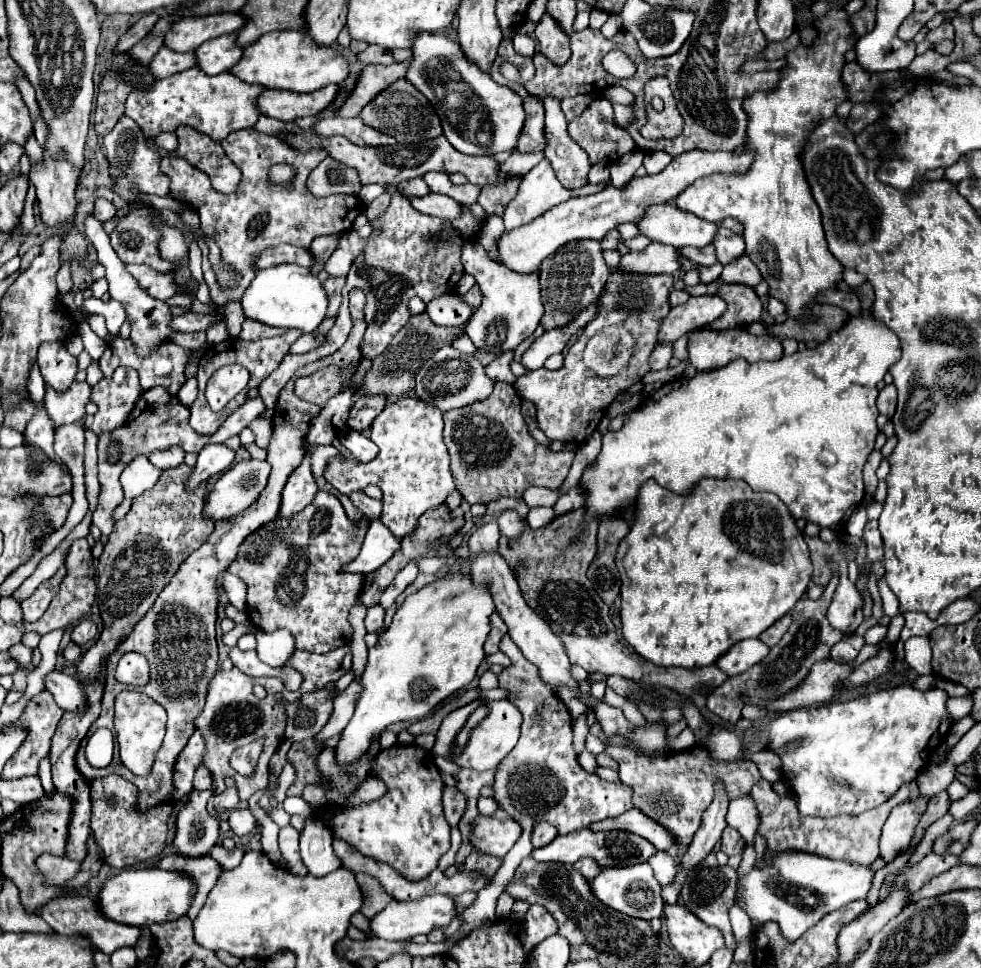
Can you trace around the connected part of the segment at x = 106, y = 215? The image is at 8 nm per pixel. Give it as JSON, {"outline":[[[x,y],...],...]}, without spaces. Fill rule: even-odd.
{"outline":[[[98,197],[96,201],[94,201],[94,217],[98,219],[98,221],[108,221],[110,217],[114,217],[114,213],[116,213],[116,207],[108,201],[108,199],[104,199],[104,197]]]}

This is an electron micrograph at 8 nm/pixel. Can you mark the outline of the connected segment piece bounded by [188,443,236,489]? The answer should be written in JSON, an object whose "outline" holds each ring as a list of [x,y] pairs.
{"outline":[[[220,443],[220,445],[206,445],[198,453],[198,463],[194,467],[194,473],[190,477],[188,487],[194,489],[198,483],[210,479],[212,475],[224,473],[226,469],[230,469],[234,457],[236,457],[236,451],[226,447],[224,443]]]}

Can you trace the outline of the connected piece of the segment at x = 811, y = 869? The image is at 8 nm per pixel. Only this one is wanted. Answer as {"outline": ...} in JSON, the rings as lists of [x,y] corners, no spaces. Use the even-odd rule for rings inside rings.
{"outline":[[[784,851],[772,861],[762,861],[760,869],[752,869],[750,875],[744,877],[736,899],[742,901],[742,907],[748,911],[750,919],[762,923],[774,921],[780,925],[782,935],[788,941],[794,941],[826,913],[836,911],[850,901],[864,899],[872,887],[872,879],[874,871],[858,863],[834,861],[804,851]]]}

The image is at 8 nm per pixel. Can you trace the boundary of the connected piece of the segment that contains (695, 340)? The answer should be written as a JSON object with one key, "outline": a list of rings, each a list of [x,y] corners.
{"outline":[[[738,325],[734,329],[726,331],[714,331],[714,329],[704,329],[700,327],[698,331],[690,331],[688,335],[688,361],[698,369],[698,371],[710,371],[710,369],[720,369],[728,361],[744,357],[750,363],[758,361],[778,361],[782,357],[782,343],[778,337],[758,337],[752,335],[746,325]]]}

